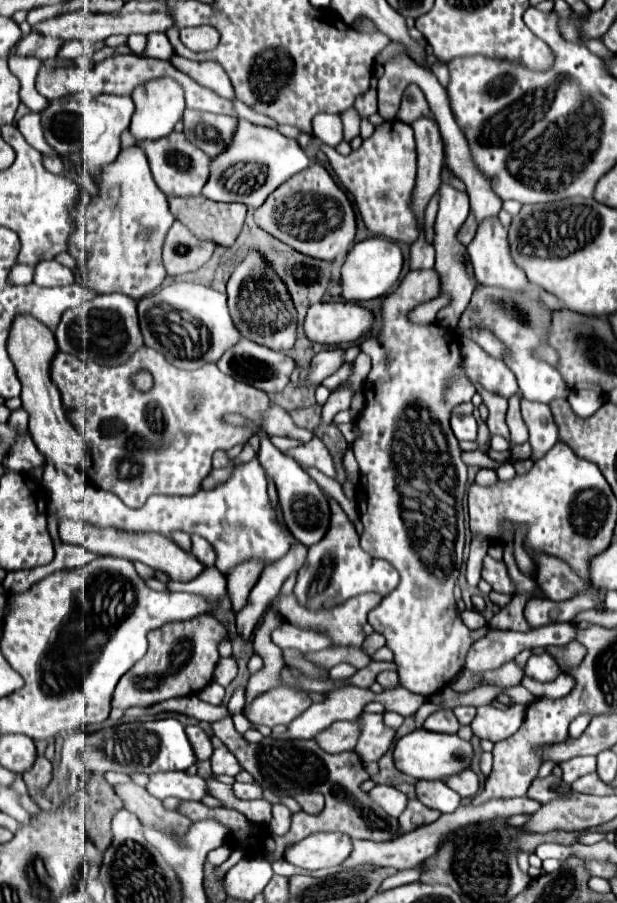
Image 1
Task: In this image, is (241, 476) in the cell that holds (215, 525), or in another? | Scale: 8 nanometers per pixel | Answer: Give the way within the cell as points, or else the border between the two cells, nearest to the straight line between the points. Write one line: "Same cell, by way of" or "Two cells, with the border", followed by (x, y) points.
Same cell, by way of (218, 500)

